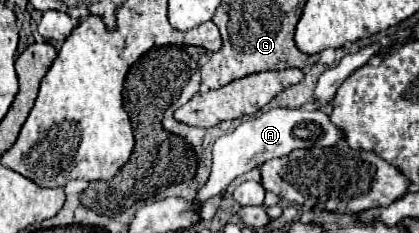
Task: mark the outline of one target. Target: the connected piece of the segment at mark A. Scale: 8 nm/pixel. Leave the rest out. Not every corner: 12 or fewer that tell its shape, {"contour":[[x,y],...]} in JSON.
{"contour":[[275,108],[223,134],[193,204],[295,148],[343,132],[321,110]]}

